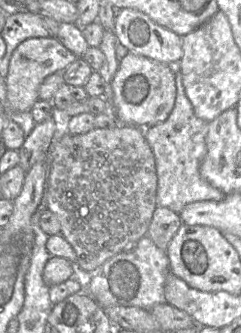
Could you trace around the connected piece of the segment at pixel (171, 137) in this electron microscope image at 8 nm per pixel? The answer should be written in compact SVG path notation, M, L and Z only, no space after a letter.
M176 73L176 99L169 117L162 123L144 129L145 138L151 147L158 178L157 206L169 208L180 214L183 208L197 201L221 201L225 194L211 186L200 176L200 165L206 155L206 136L209 123L198 118L188 99L181 73Z

